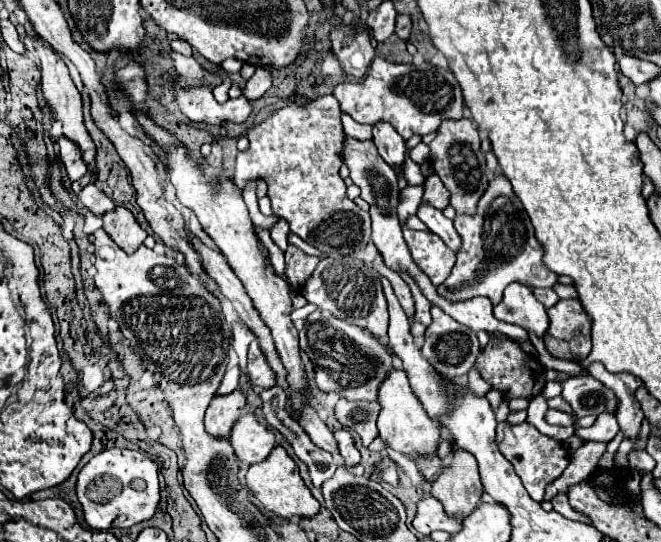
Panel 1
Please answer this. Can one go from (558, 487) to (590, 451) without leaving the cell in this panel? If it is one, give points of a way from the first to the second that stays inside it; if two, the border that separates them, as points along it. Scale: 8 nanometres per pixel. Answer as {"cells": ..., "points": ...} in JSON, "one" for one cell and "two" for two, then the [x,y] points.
{"cells":"one","points":[[577,472]]}

